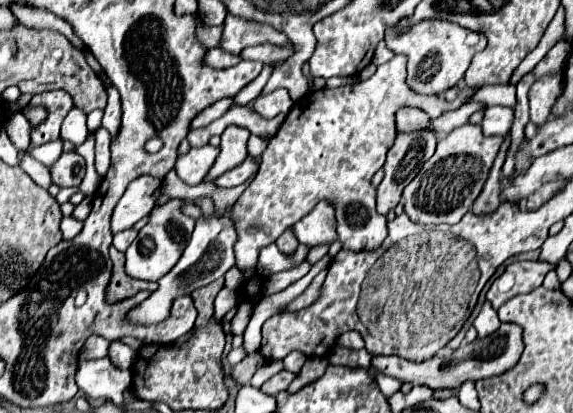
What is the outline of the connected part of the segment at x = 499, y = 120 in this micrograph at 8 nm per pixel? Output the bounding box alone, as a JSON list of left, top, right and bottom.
[481,107,513,135]

